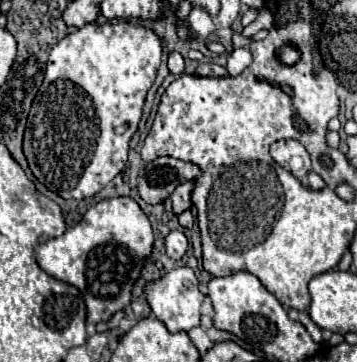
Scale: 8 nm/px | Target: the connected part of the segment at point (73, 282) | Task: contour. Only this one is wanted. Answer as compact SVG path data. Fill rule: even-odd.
M110 198L92 206L84 214L84 218L72 228L68 228L62 236L48 240L46 244L40 244L34 250L34 258L46 274L80 290L86 304L86 320L98 324L98 322L108 322L118 310L124 310L130 304L132 286L144 270L146 258L152 252L152 244L154 244L154 232L142 208L132 198Z

